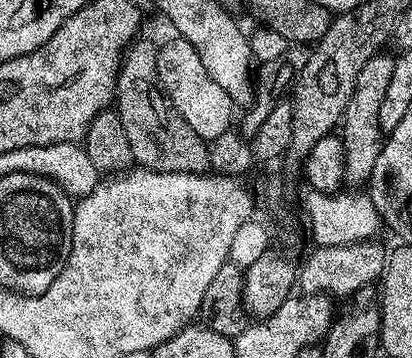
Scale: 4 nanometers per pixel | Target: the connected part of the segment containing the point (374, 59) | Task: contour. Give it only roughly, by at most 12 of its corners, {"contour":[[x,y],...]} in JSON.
{"contour":[[377,54],[356,77],[340,121],[345,183],[373,177],[384,143],[380,102],[395,57]]}

